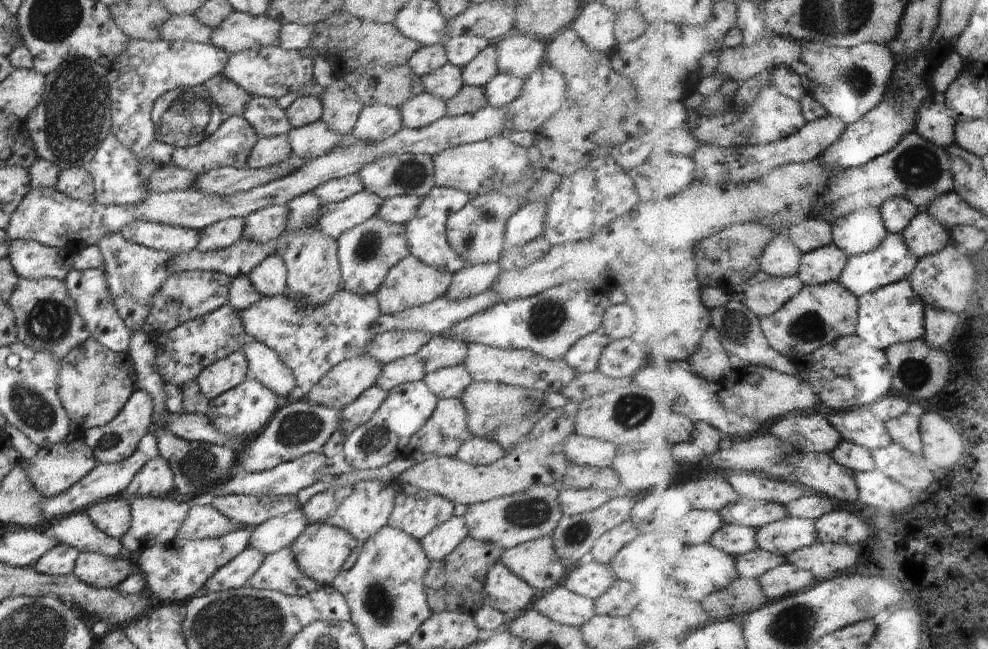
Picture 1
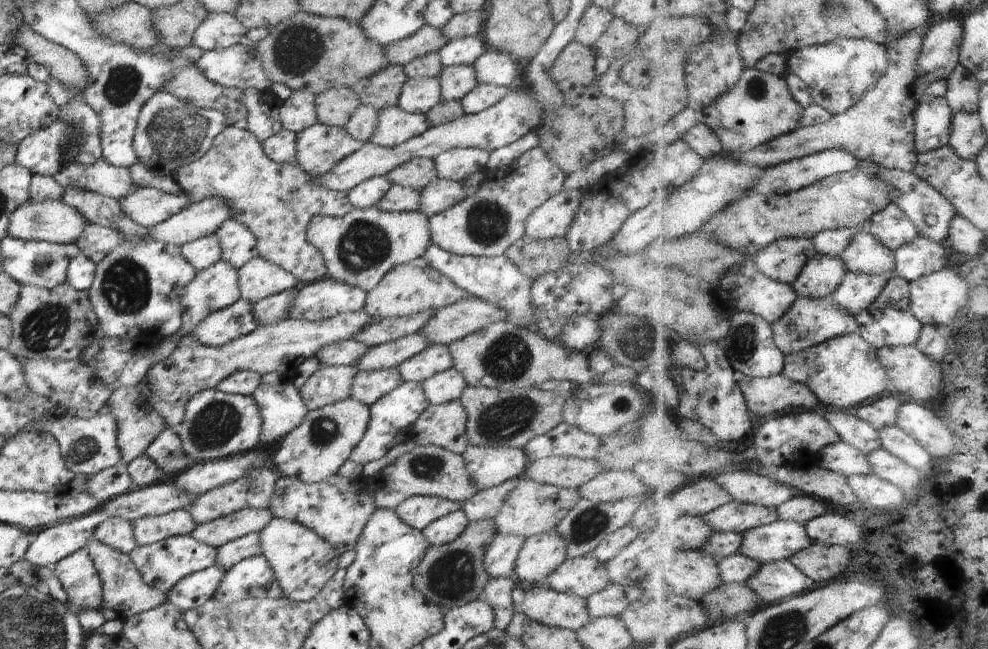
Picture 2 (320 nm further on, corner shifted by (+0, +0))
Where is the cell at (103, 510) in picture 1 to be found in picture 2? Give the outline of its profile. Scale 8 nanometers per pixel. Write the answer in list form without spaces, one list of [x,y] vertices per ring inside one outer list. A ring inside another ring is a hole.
[[[111,518],[101,522],[93,532],[93,539],[127,555],[138,545],[133,535],[133,523],[123,518]]]

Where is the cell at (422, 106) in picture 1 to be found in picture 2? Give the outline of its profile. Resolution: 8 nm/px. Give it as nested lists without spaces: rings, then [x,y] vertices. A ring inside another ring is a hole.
[[[400,107],[378,111],[378,122],[368,142],[381,147],[395,147],[430,128],[427,116],[407,113]]]

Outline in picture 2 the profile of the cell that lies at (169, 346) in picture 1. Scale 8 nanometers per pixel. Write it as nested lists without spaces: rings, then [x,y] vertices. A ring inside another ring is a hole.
[[[240,299],[229,307],[211,312],[199,322],[188,335],[196,337],[202,344],[219,347],[250,334],[259,327],[252,303]]]

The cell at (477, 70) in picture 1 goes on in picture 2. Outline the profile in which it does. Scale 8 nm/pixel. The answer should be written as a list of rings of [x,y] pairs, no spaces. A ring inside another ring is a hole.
[[[473,65],[443,66],[438,78],[442,101],[460,100],[479,83]]]

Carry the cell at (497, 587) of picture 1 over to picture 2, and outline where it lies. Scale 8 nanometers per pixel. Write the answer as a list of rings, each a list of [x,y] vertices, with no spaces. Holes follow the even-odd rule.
[[[496,533],[486,547],[483,567],[490,578],[515,576],[515,562],[524,544],[525,538],[520,535],[503,535]]]

